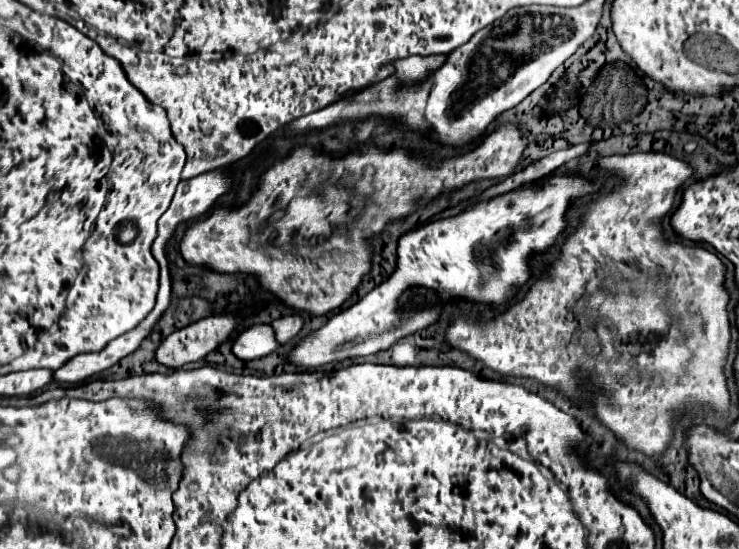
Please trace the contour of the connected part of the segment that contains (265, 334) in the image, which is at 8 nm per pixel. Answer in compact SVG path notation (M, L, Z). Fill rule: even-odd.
M252 325L234 337L232 353L242 361L250 361L276 351L276 347L278 343L270 325Z

